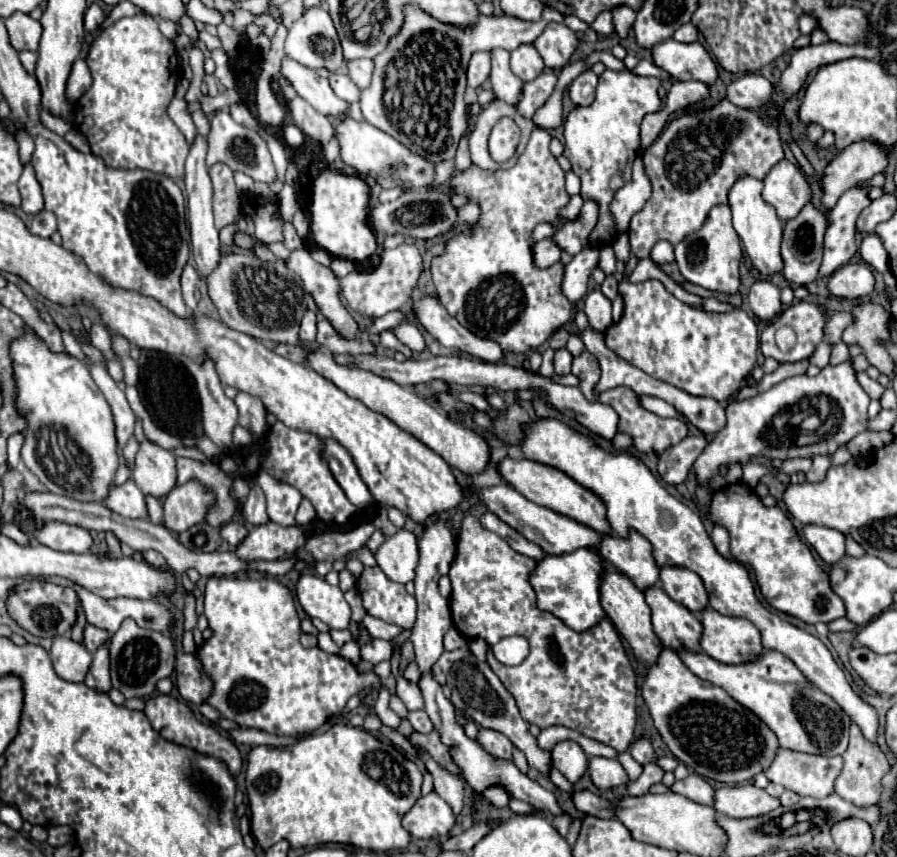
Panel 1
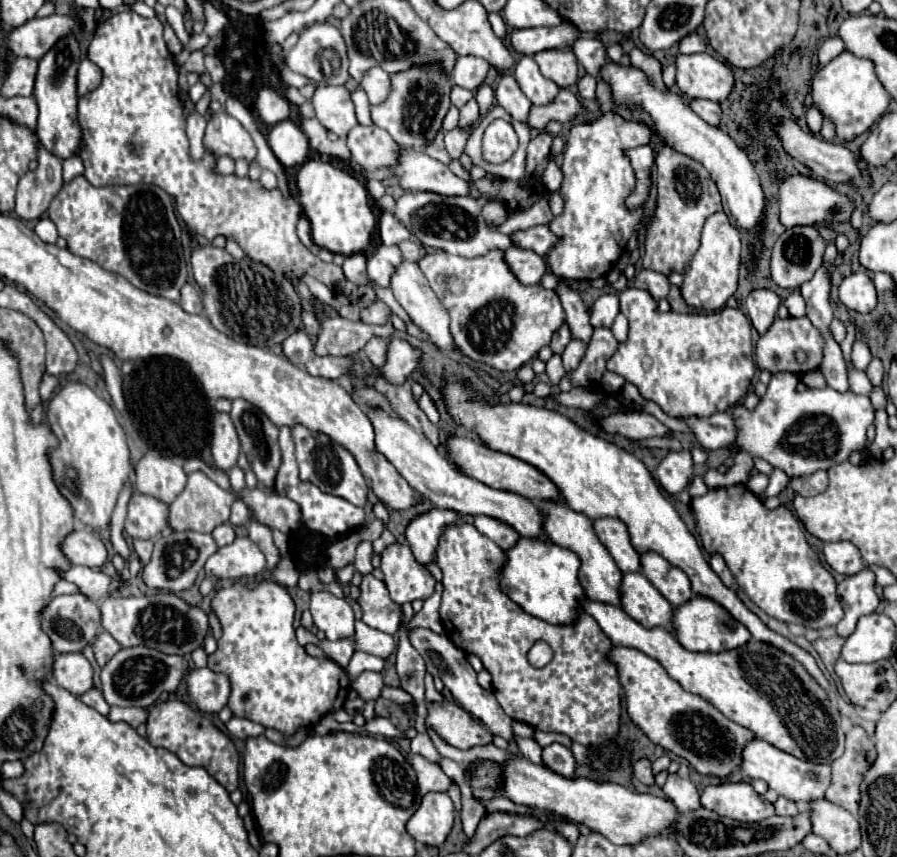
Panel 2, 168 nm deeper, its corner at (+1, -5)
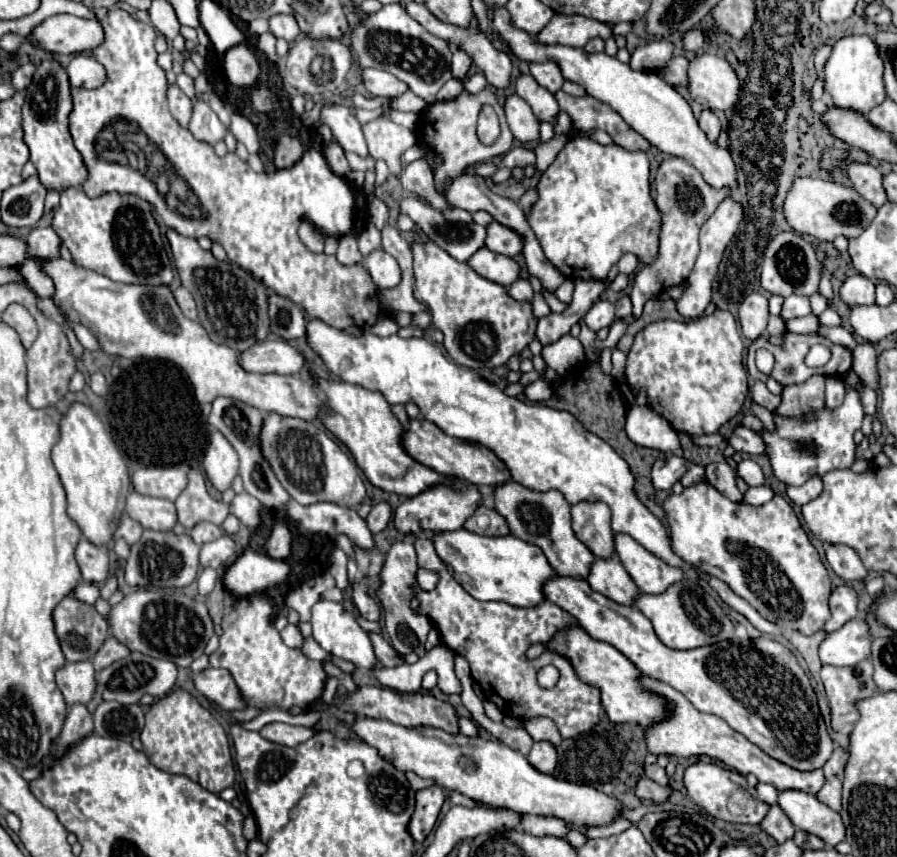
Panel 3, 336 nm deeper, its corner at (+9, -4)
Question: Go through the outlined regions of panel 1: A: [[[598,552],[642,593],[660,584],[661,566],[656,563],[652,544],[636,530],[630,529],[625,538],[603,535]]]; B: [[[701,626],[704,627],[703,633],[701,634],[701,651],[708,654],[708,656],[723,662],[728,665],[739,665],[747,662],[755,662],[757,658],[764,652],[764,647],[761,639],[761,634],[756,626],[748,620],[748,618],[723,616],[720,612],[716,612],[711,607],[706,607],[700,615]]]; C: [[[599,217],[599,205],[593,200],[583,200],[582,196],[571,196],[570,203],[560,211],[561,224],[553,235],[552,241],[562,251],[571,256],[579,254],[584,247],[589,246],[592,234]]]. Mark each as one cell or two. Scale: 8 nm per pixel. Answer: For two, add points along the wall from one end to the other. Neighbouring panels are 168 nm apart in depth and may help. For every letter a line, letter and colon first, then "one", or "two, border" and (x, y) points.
A: one
B: one
C: two, border (585, 200), (581, 205), (579, 213), (574, 218), (562, 222)

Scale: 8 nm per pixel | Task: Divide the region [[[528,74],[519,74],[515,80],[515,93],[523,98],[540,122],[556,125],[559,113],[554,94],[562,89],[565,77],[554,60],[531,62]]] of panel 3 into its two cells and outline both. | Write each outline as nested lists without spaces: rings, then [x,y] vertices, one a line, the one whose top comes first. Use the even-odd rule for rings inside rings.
[[[544,60],[543,62],[531,62],[528,65],[529,73],[537,80],[540,86],[547,88],[553,95],[559,89],[562,89],[566,80],[557,62]]]
[[[531,73],[519,74],[516,78],[515,93],[531,106],[535,117],[540,122],[556,125],[559,106],[554,95],[547,88],[540,86]]]

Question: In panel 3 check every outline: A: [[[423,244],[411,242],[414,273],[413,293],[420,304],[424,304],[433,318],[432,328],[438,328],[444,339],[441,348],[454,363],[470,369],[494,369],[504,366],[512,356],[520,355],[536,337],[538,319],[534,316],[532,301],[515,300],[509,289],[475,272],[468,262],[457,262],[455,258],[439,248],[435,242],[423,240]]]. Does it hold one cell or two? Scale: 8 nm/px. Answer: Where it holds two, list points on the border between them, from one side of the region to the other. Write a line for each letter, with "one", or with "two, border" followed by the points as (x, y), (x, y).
A: one

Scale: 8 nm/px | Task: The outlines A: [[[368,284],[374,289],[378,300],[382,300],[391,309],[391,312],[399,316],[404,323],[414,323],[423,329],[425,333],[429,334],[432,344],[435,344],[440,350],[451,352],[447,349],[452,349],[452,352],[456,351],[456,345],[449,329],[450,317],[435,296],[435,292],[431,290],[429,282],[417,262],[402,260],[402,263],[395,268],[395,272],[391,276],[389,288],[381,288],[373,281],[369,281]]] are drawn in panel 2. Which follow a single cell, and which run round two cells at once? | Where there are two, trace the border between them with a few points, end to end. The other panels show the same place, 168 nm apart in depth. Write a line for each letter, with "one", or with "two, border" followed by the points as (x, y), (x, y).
A: two, border (390, 287), (394, 298), (412, 322)

